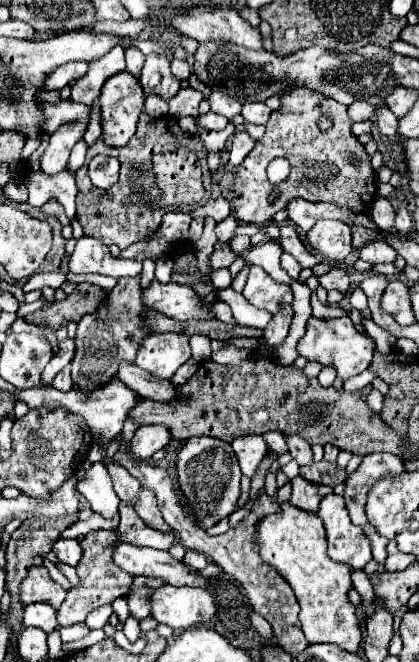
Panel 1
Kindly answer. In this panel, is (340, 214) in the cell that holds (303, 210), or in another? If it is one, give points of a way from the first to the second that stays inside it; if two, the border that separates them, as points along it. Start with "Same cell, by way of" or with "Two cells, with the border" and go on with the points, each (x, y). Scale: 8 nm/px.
Same cell, by way of (308, 205)

